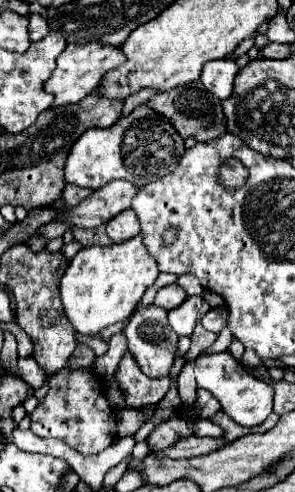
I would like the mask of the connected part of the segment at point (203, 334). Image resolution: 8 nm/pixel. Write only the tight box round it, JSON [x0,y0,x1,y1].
[185,324,217,362]

